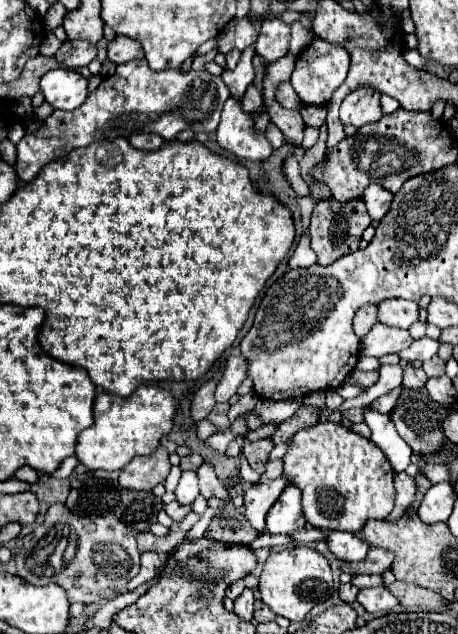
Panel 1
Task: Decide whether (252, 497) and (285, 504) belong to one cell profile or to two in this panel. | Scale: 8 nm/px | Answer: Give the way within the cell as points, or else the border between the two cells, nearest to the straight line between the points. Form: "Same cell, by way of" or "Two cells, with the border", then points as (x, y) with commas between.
Two cells, with the border (265, 530), (265, 518), (270, 507), (274, 505), (276, 499), (278, 499), (289, 484)

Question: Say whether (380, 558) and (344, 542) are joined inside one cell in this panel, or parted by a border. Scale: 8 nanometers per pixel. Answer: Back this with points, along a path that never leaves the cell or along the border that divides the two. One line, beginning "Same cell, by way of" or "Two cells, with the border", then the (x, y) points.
Two cells, with the border (341, 562), (349, 561), (350, 563), (353, 563), (363, 561), (366, 558), (366, 555), (368, 554), (370, 547)

